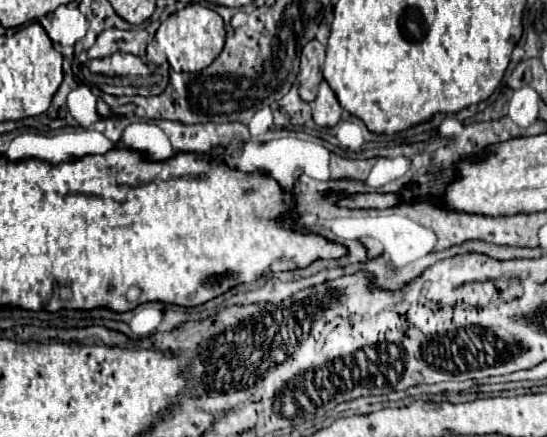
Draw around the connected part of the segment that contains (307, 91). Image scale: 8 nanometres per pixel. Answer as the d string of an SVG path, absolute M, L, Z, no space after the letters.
M311 40L300 55L300 70L297 75L298 91L305 102L317 96L317 86L323 80L321 64L326 57L326 48L319 40Z

